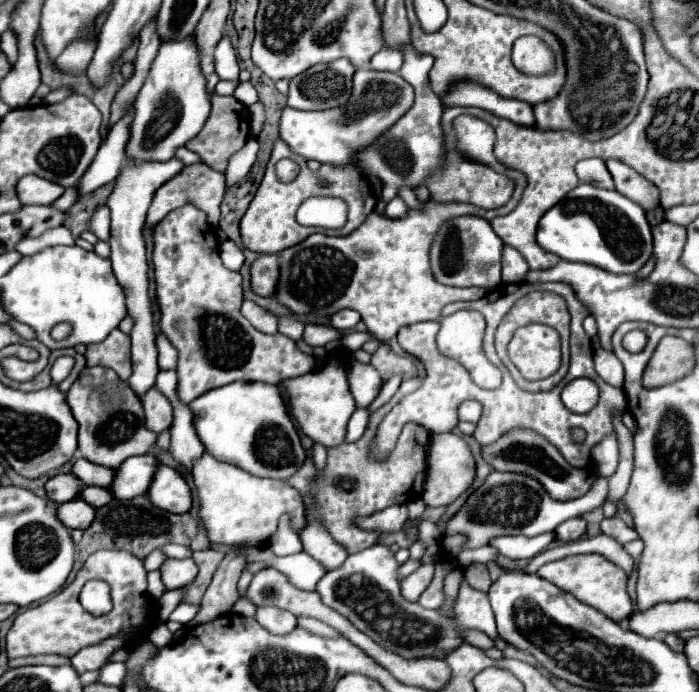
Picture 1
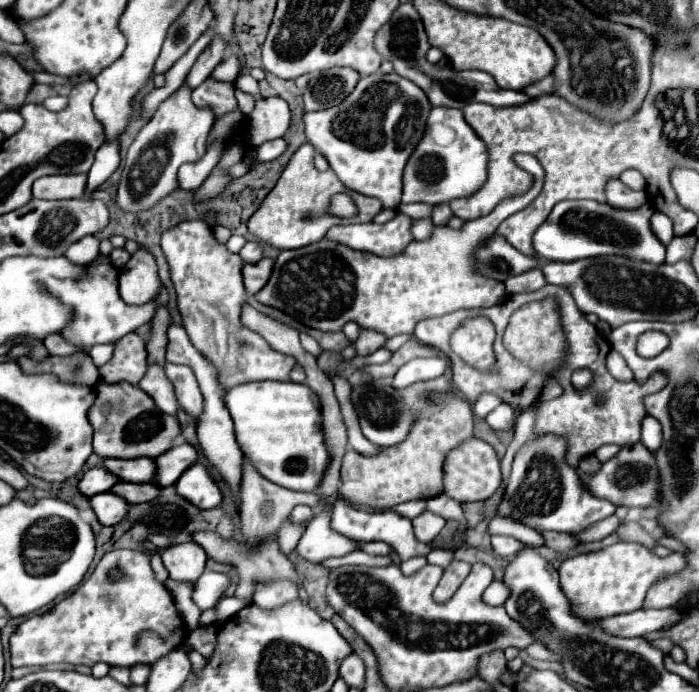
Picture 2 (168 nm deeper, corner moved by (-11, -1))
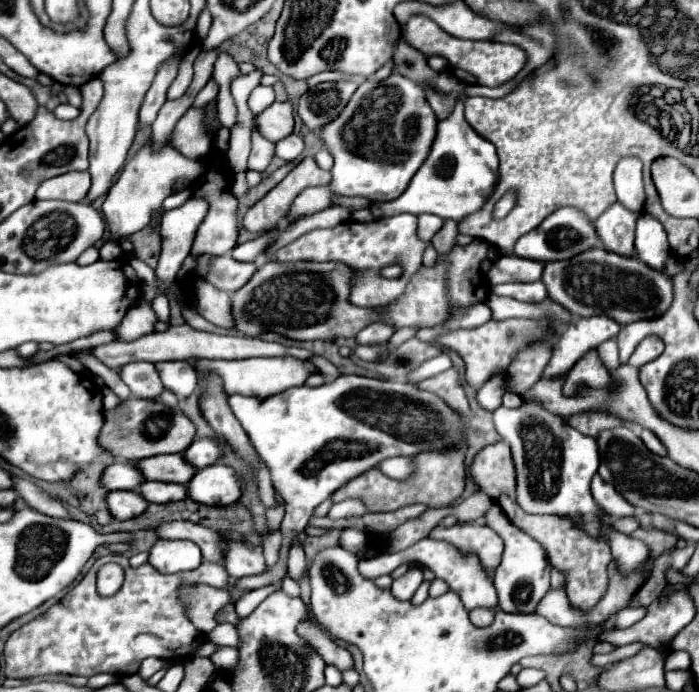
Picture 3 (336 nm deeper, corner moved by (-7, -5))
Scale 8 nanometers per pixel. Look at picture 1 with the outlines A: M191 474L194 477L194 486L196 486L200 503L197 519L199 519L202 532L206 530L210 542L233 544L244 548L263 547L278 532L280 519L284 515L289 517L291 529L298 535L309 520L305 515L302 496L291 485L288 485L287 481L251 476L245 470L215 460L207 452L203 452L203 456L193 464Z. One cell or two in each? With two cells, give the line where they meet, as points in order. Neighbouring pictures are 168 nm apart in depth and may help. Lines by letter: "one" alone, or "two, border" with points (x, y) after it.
A: one

